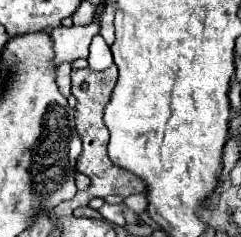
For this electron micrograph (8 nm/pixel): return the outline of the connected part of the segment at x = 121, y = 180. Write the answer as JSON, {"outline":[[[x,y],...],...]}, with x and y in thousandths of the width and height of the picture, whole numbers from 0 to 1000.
{"outline":[[[473,270],[448,295],[423,295],[423,304],[390,304],[373,287],[299,295],[299,397],[324,422],[315,430],[315,549],[324,549],[324,565],[340,582],[340,608],[349,608],[315,709],[324,709],[324,726],[349,726],[357,743],[373,743],[382,776],[373,776],[365,802],[324,810],[315,835],[299,835],[282,852],[249,852],[249,869],[232,869],[232,886],[224,886],[232,911],[290,911],[324,869],[365,869],[365,852],[398,827],[432,835],[448,819],[490,819],[490,827],[523,835],[539,819],[573,819],[573,810],[606,802],[606,785],[581,751],[564,751],[548,726],[531,726],[515,709],[473,700],[444,654],[456,570],[444,536],[432,532],[423,473],[432,473],[432,447],[456,422],[456,397],[481,363],[481,338],[490,338],[490,287]]]}

